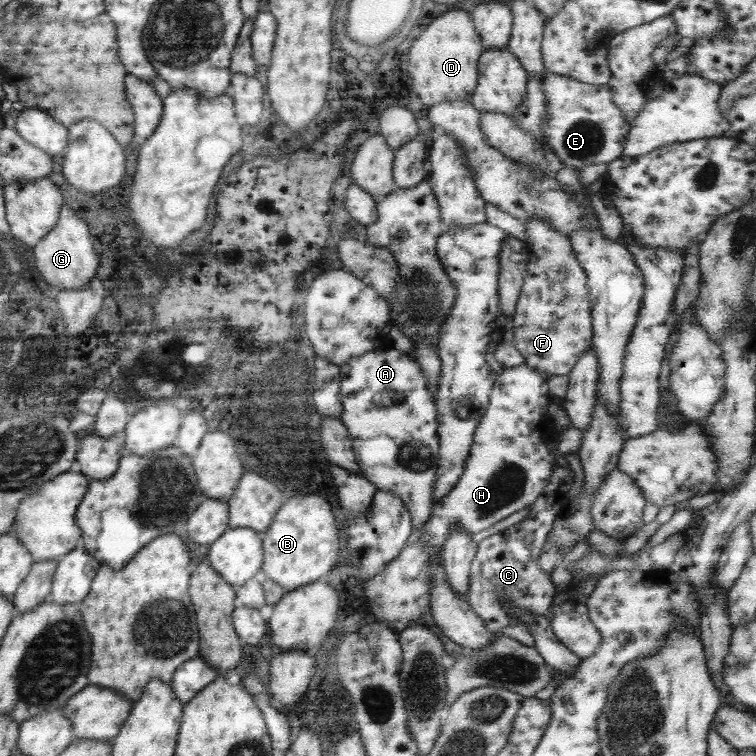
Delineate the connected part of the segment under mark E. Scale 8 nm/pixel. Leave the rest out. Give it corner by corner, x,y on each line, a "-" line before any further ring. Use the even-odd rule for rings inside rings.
550,73
546,74
542,91
546,93
547,106
542,135
546,139
546,144
562,163
580,170
588,165
610,164
623,156
623,148
631,126
622,115
622,109
612,101
610,86
582,83
572,77

